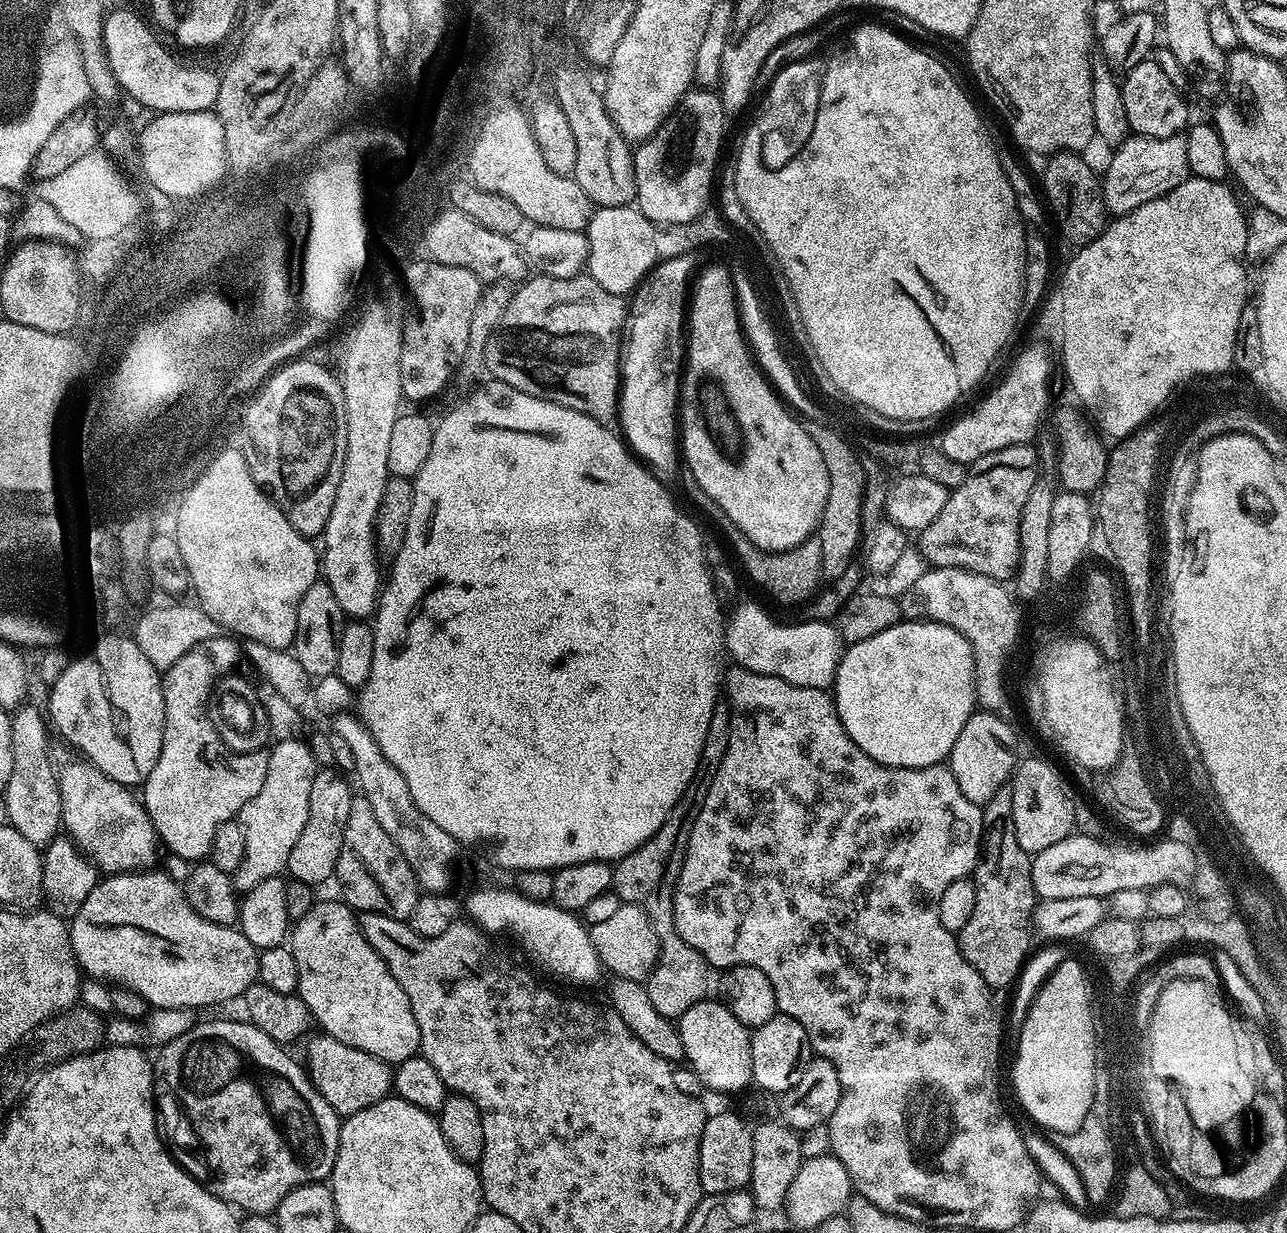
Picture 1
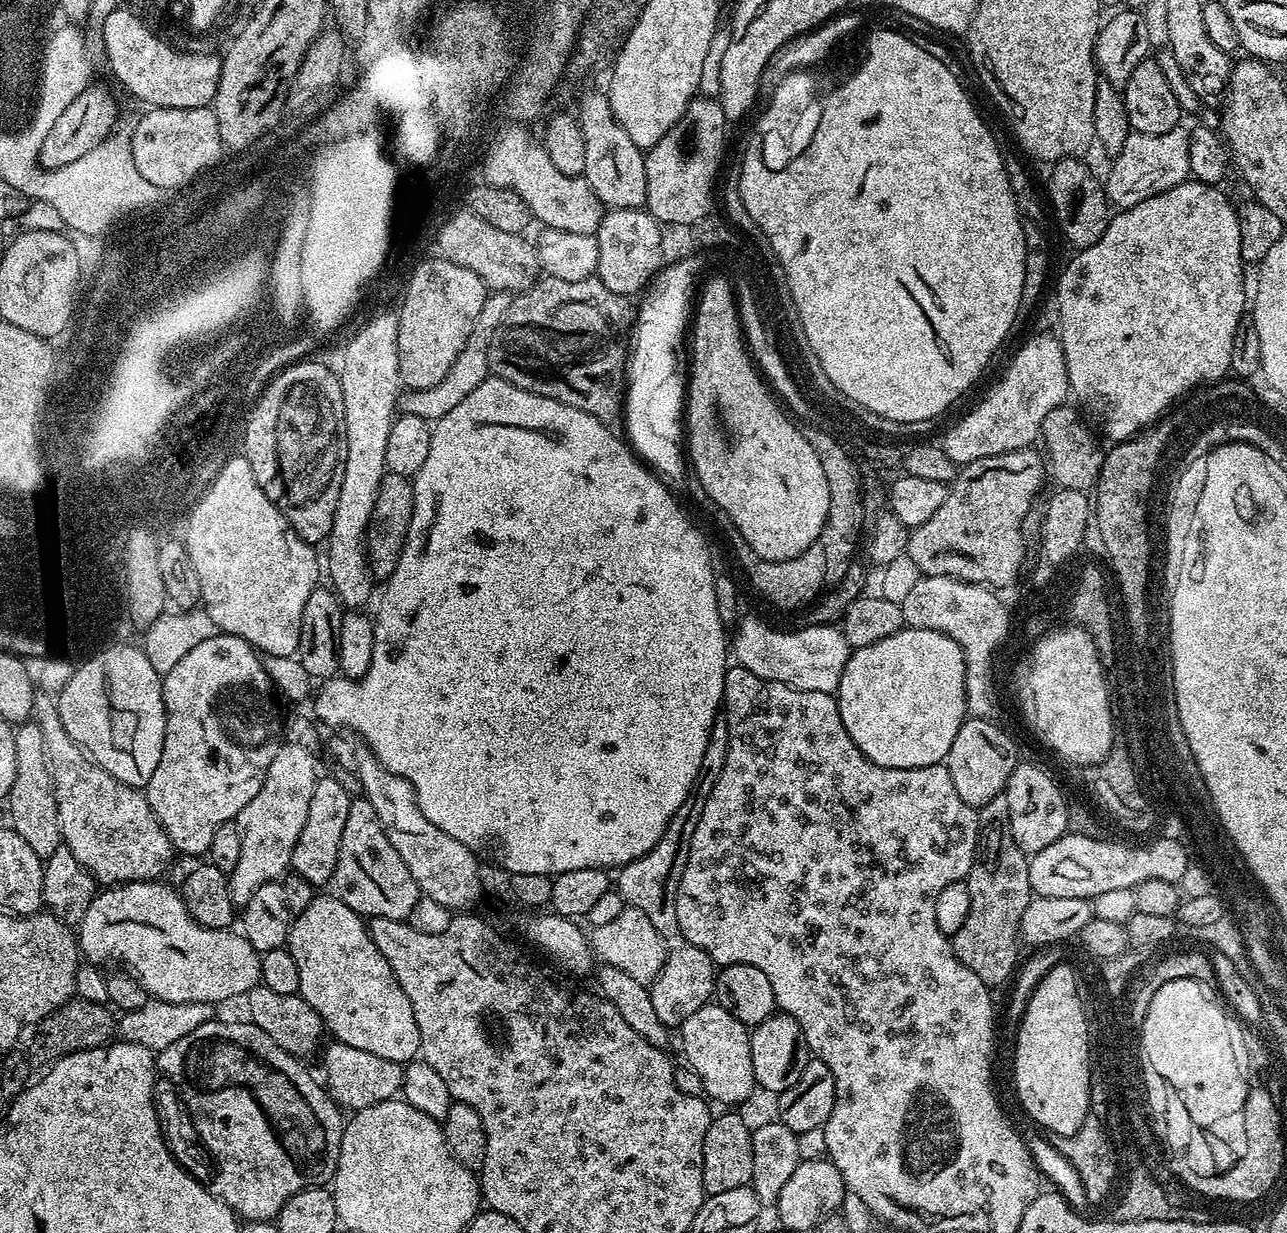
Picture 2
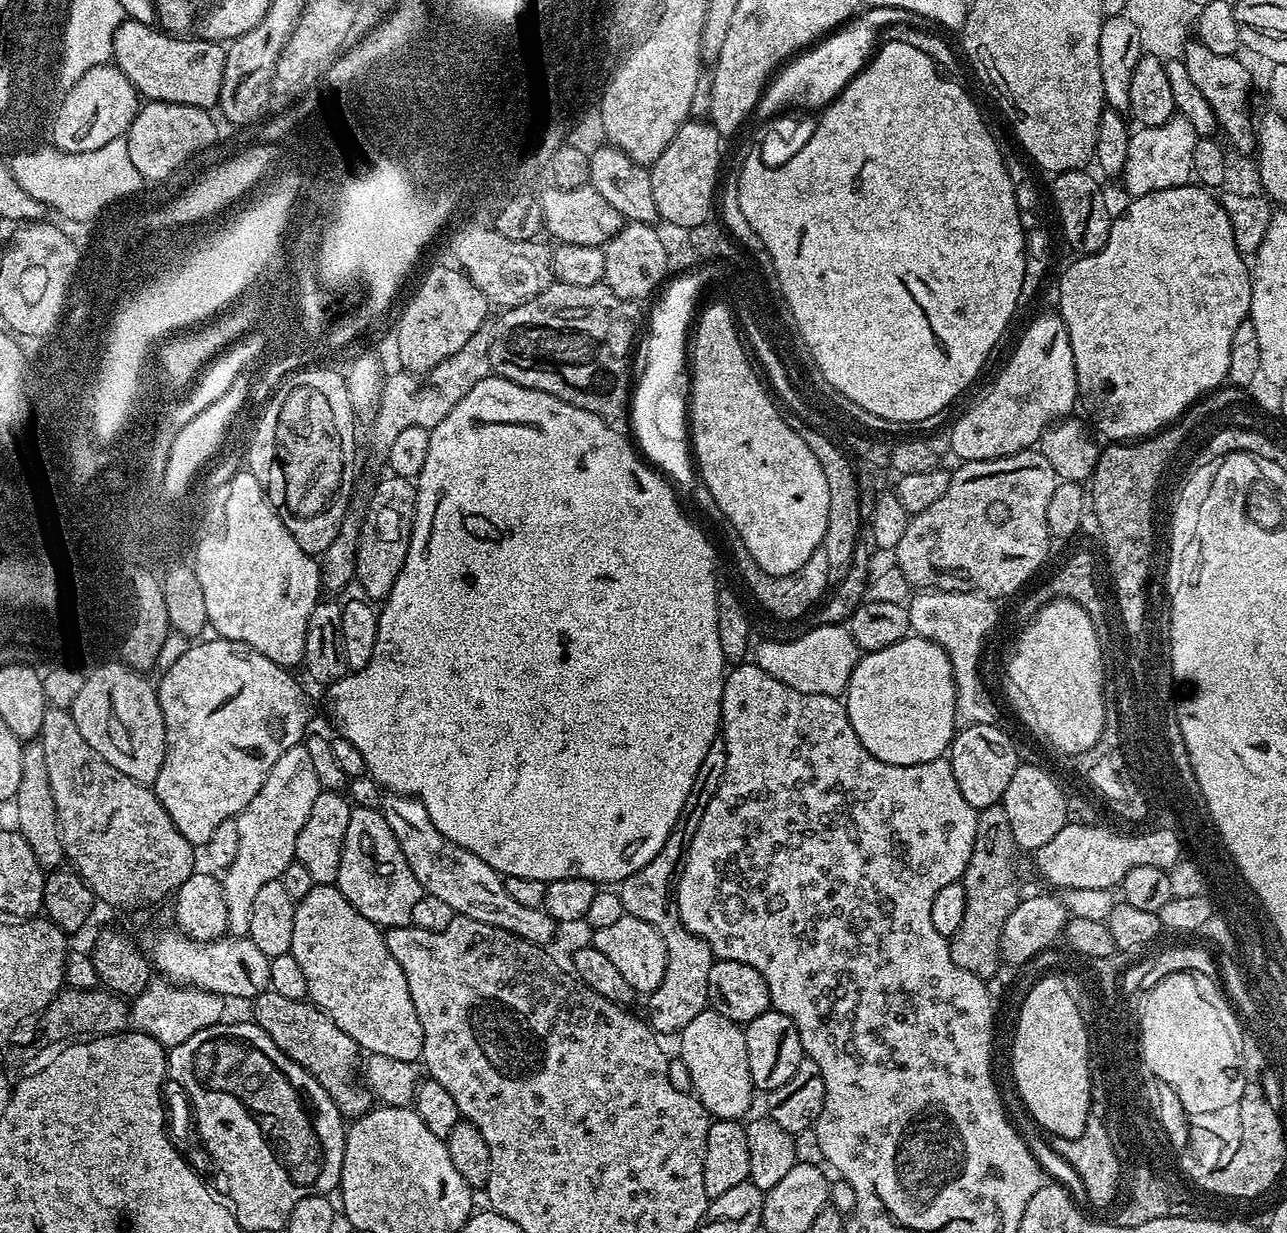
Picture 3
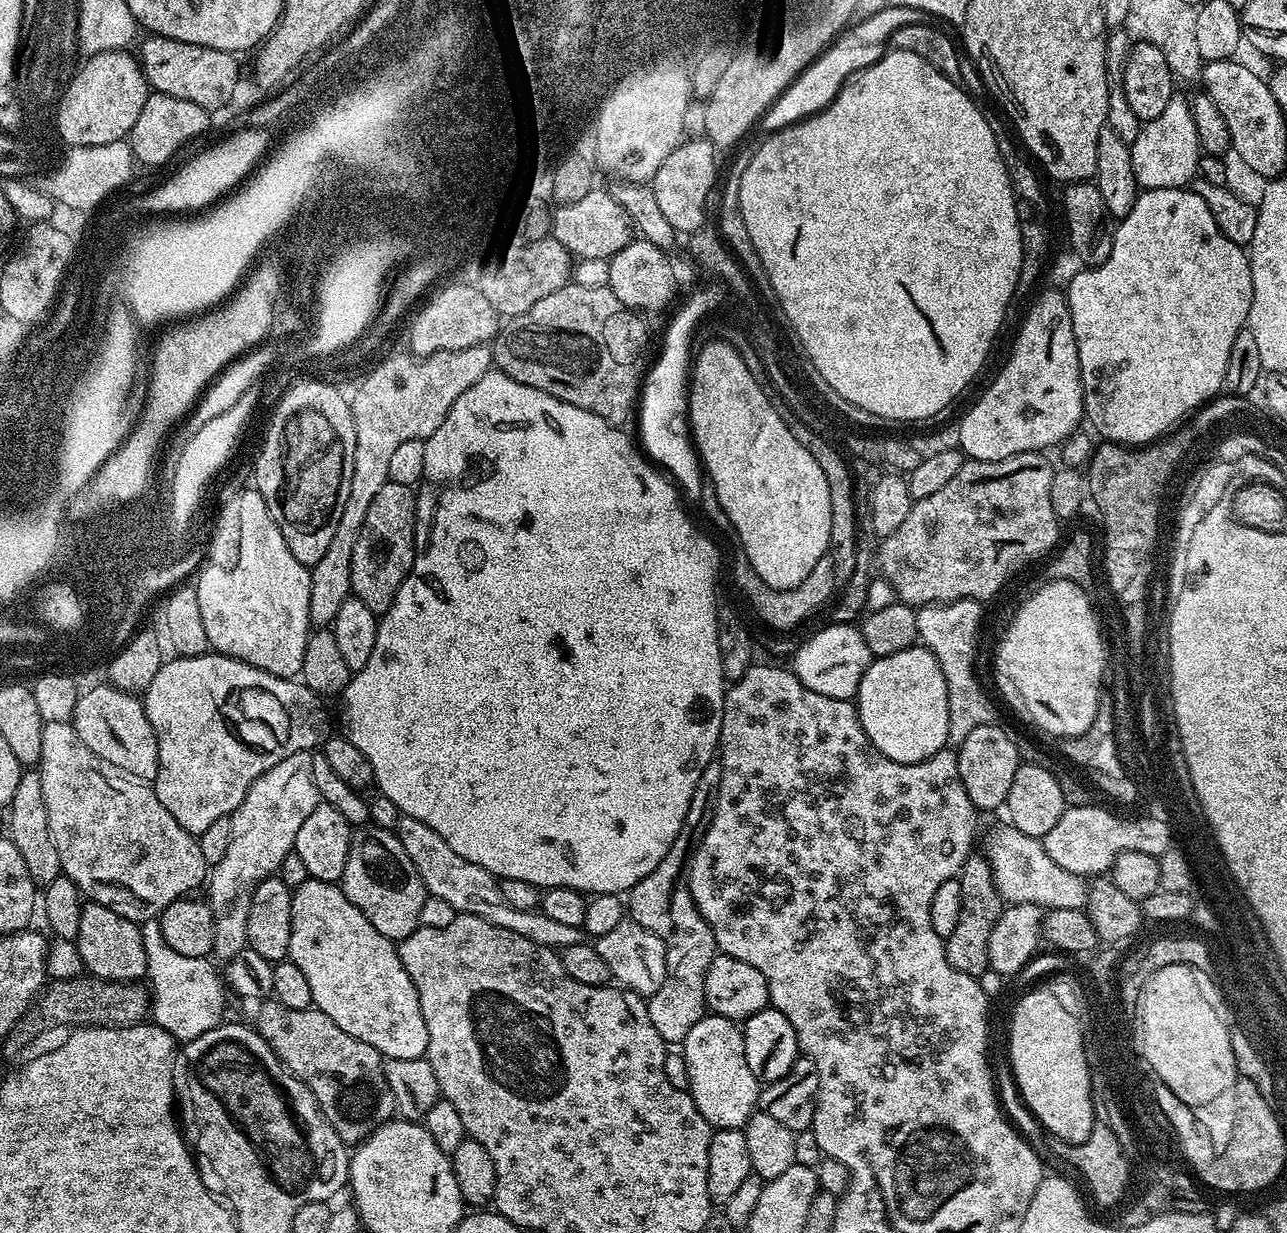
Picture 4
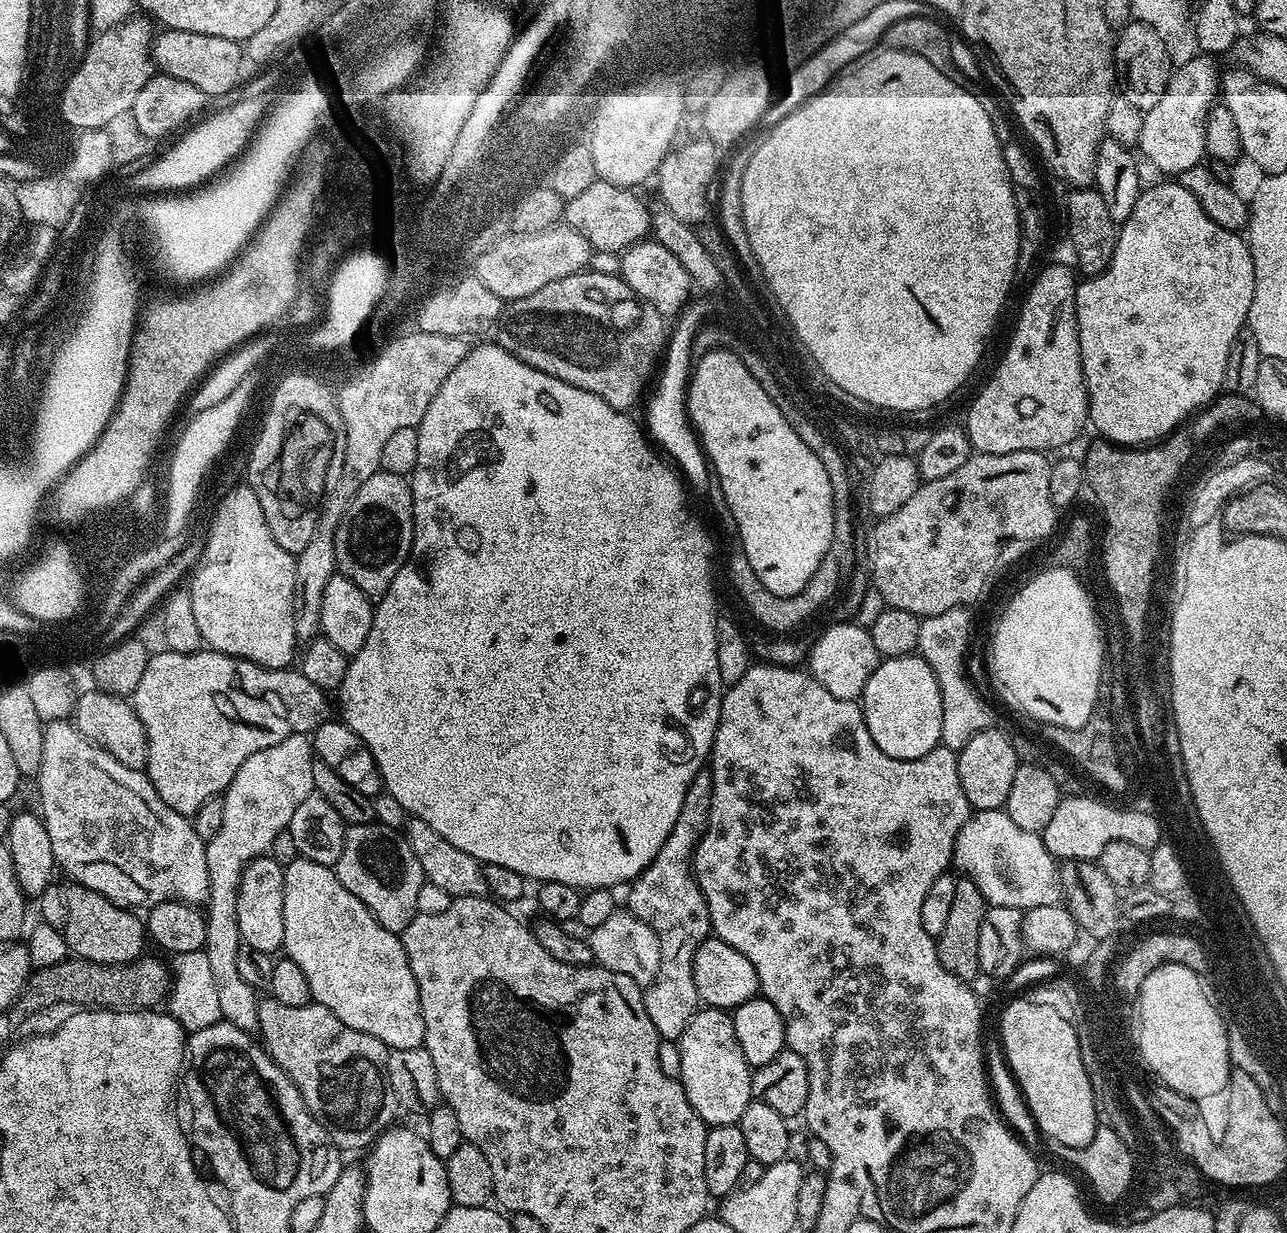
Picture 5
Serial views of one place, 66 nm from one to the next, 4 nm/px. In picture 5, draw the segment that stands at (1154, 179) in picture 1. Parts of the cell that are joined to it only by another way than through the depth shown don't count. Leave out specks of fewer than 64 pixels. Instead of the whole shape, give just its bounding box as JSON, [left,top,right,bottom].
[1138,54,1219,176]

